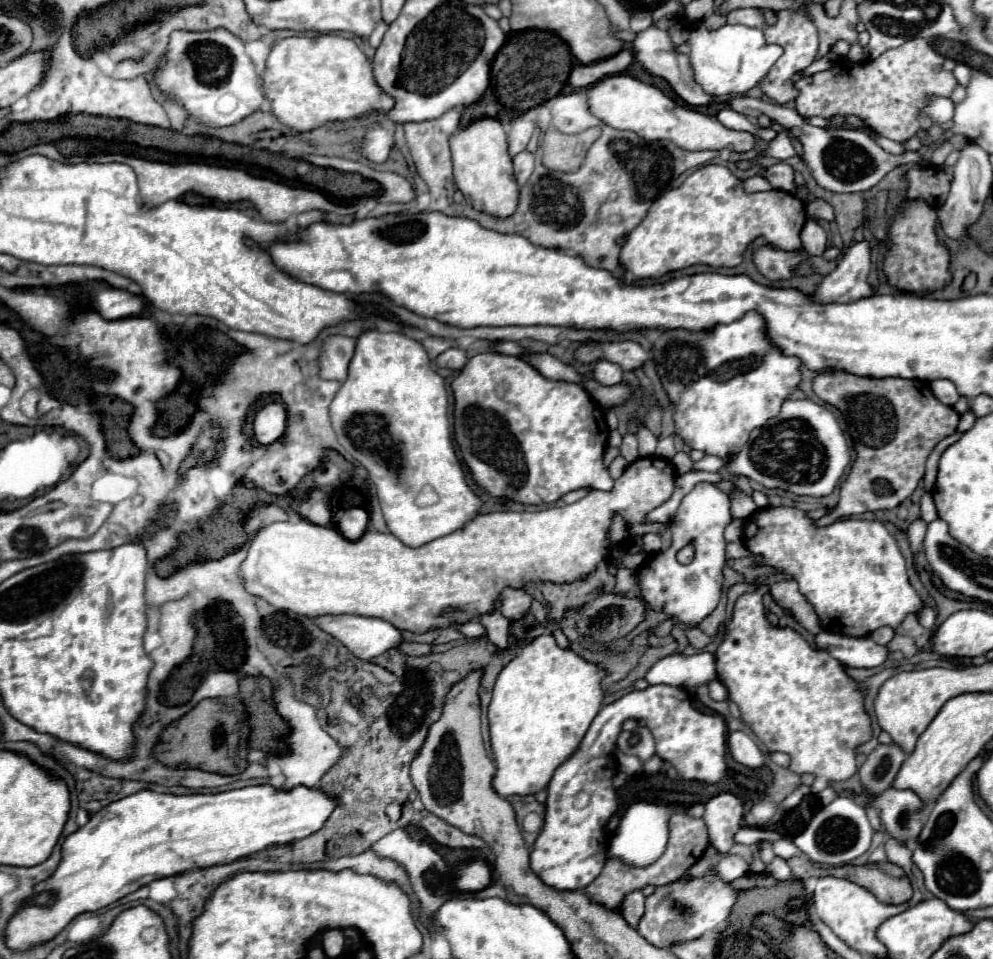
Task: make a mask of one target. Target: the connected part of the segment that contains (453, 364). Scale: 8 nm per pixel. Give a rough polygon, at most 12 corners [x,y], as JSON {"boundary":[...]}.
{"boundary":[[448,349],[436,365],[462,369],[468,361],[464,349]]}

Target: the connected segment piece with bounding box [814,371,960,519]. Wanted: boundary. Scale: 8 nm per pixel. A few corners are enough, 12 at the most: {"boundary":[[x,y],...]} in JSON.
{"boundary":[[816,375],[856,461],[830,519],[898,507],[956,431],[926,381]]}

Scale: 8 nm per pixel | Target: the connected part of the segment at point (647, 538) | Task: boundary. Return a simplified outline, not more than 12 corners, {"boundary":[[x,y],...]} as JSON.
{"boundary":[[648,533],[642,537],[642,549],[648,554],[661,550],[658,534]]}

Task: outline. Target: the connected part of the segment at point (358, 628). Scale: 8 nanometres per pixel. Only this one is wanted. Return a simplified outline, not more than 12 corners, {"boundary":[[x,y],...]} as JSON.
{"boundary":[[322,615],[314,625],[356,657],[372,659],[402,643],[388,621]]}

